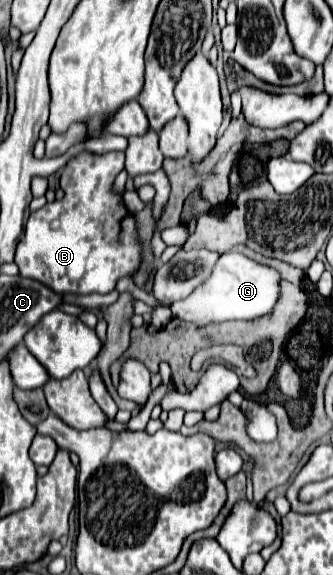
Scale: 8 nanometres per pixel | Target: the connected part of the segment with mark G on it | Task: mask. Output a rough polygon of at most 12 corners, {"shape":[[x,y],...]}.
{"shape":[[240,252],[172,314],[196,328],[254,320],[278,302],[280,274]]}

